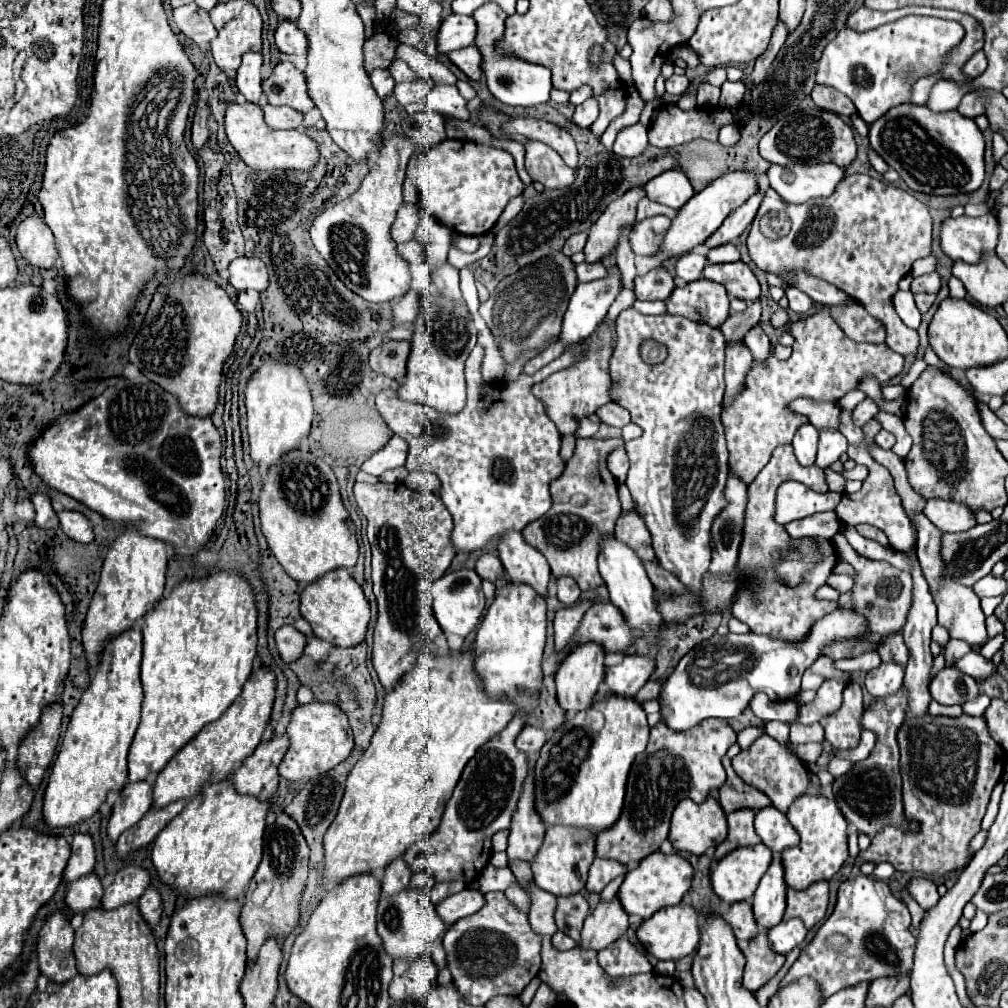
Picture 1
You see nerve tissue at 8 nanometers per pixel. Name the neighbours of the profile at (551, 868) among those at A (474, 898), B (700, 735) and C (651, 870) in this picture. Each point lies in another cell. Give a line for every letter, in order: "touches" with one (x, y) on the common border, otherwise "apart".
A: apart
B: touches (595, 846)
C: apart

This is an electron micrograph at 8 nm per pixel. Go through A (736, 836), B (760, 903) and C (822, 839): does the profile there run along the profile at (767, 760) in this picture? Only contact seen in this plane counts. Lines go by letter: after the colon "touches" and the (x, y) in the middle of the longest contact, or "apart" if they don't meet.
A: apart
B: apart
C: touches (795, 799)

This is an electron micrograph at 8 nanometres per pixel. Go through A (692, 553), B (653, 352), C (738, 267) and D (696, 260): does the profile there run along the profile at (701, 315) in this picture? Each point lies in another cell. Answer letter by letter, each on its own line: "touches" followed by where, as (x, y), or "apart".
A: touches (692, 321)
B: apart
C: touches (717, 282)
D: touches (695, 279)

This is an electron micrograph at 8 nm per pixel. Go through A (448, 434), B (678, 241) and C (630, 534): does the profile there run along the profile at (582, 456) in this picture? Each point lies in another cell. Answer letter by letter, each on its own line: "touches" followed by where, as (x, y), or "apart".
A: touches (550, 496)
B: apart
C: touches (615, 521)

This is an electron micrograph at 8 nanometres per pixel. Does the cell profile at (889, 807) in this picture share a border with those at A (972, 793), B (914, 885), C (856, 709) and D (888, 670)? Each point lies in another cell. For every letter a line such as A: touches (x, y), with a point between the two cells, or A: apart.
A: touches (901, 793)
B: apart
C: touches (860, 719)
D: touches (889, 694)

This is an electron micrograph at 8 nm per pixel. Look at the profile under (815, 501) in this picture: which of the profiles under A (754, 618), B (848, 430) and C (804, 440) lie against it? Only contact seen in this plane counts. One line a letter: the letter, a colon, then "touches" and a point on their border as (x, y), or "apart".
A: touches (797, 481)
B: apart
C: apart

